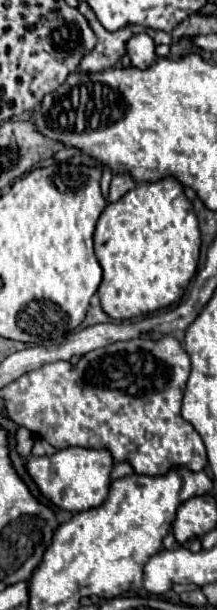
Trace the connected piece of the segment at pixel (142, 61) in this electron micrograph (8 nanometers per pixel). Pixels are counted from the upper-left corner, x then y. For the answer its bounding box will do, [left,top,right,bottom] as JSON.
[126,33,156,67]

